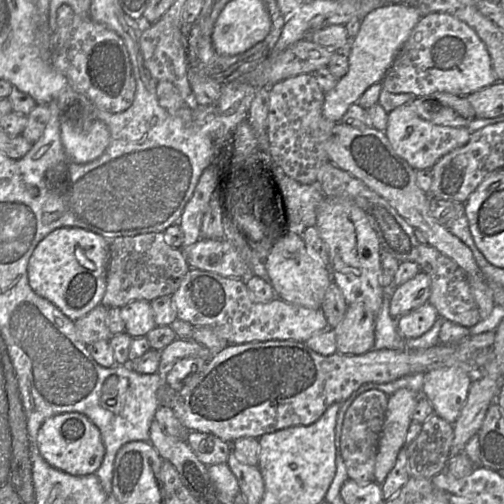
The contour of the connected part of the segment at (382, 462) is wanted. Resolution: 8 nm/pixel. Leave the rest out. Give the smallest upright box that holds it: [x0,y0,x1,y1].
[374,388,422,485]

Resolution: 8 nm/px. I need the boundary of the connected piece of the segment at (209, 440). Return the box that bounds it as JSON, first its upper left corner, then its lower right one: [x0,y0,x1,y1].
[185,431,232,466]

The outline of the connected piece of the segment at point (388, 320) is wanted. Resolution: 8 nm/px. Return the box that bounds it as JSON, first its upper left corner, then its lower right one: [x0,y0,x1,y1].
[373,291,404,349]

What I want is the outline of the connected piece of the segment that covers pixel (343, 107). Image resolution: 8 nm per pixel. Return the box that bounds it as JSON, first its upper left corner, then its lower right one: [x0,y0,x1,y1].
[323,4,423,122]

